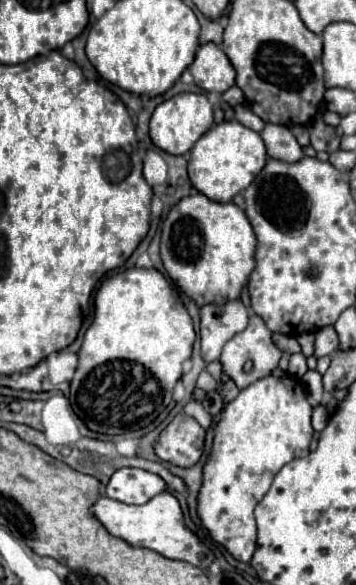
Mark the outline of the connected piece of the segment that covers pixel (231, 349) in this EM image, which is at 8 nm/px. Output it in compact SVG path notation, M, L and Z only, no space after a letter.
M255 313L249 317L249 325L245 331L237 333L231 341L227 341L227 345L223 347L223 353L221 353L221 367L223 367L223 373L227 373L237 389L245 389L249 387L253 381L259 381L261 377L267 377L271 375L271 371L277 367L279 363L279 357L281 357L281 351L275 347L273 339L271 339L271 331L267 329L267 325L261 321L261 317L257 317Z

